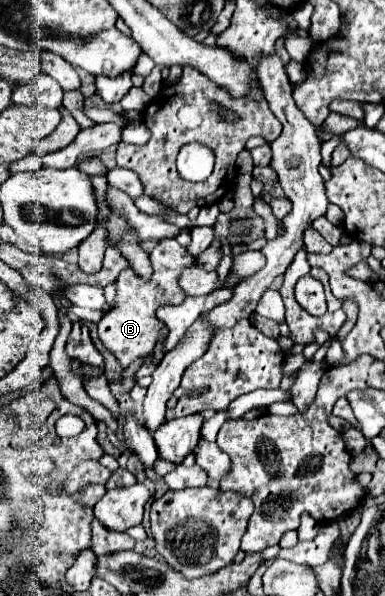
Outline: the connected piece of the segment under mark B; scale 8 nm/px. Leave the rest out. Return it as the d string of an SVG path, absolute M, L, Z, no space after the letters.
M163 238L157 242L157 246L151 252L151 266L153 274L147 278L141 278L135 270L125 268L119 272L117 278L117 296L113 308L109 308L103 318L99 320L99 338L111 350L123 368L127 368L133 360L149 354L155 344L161 338L167 338L169 328L165 322L161 322L155 314L155 310L163 304L181 304L187 294L179 284L179 276L185 268L195 266L195 258L175 240L175 238Z

